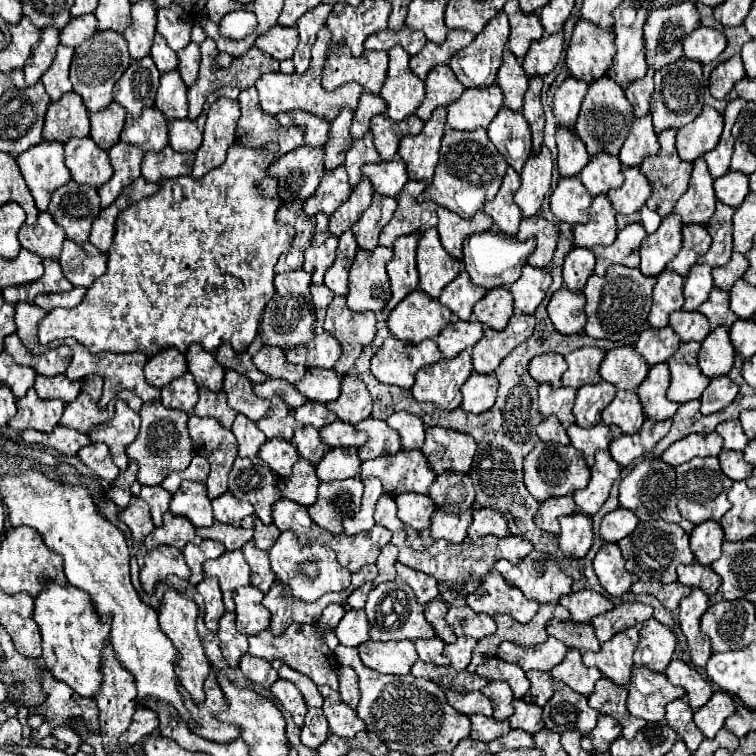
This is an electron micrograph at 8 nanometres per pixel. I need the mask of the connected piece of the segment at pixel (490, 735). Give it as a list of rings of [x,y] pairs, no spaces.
[[[473,714],[469,716],[471,718],[471,724],[473,724],[473,730],[471,730],[471,738],[473,740],[481,740],[481,742],[491,742],[503,734],[507,734],[511,730],[509,726],[509,720],[493,720],[493,718],[487,718],[487,716],[481,716],[481,714]]]

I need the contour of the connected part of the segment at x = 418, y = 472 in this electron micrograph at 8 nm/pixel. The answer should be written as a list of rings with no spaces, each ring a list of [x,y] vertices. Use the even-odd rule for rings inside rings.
[[[405,448],[395,454],[365,460],[361,464],[361,476],[377,476],[389,496],[397,496],[401,492],[427,494],[431,482],[435,480],[435,472],[429,468],[421,450],[405,452]]]

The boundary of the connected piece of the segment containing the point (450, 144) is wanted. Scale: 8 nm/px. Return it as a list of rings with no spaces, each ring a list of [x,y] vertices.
[[[477,128],[473,132],[445,130],[445,136],[441,140],[435,178],[421,194],[421,200],[433,200],[435,204],[443,208],[453,210],[461,218],[471,218],[475,212],[483,208],[487,200],[495,198],[501,186],[501,180],[505,176],[505,170],[507,170],[505,158],[495,148],[495,144],[489,140],[483,128]]]

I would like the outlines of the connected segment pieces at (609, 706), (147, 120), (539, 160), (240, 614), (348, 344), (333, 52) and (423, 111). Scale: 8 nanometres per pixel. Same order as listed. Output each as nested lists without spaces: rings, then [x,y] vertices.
[[[601,678],[595,684],[595,692],[589,696],[589,706],[599,710],[601,714],[613,716],[623,728],[623,738],[633,738],[637,730],[641,730],[647,724],[645,720],[633,718],[629,714],[625,688],[613,684],[609,678]]]
[[[145,108],[139,118],[127,116],[125,128],[121,132],[121,140],[127,144],[135,144],[143,150],[163,150],[167,146],[167,120],[157,108]]]
[[[543,144],[537,154],[531,154],[521,172],[521,188],[515,192],[515,204],[521,208],[523,216],[533,216],[539,212],[541,202],[551,188],[551,152]]]
[[[243,586],[237,592],[233,592],[233,600],[235,600],[235,624],[239,632],[251,636],[269,628],[271,614],[261,604],[263,600],[261,590],[253,586]]]
[[[335,296],[327,306],[327,316],[323,324],[325,332],[333,334],[341,344],[341,358],[333,366],[341,376],[349,372],[365,346],[369,346],[377,334],[377,318],[373,312],[351,312],[343,296]]]
[[[331,44],[323,64],[323,88],[335,90],[347,82],[361,84],[367,92],[379,94],[387,76],[387,52],[365,50],[355,58],[345,44]]]
[[[441,64],[429,70],[429,76],[425,78],[425,90],[427,90],[427,96],[415,112],[419,118],[423,116],[421,120],[429,120],[431,112],[437,106],[449,106],[451,102],[455,102],[465,88],[457,80],[457,76],[453,76],[453,70],[447,64]]]

